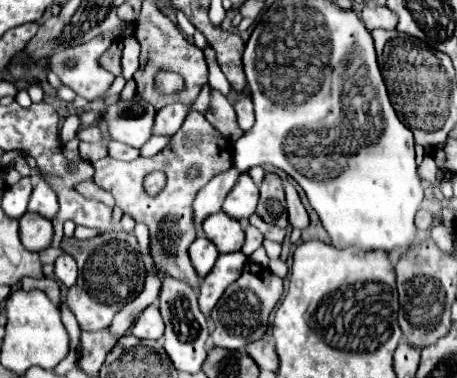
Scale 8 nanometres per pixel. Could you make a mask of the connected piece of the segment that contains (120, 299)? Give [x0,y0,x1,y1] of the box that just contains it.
[62,233,146,331]

